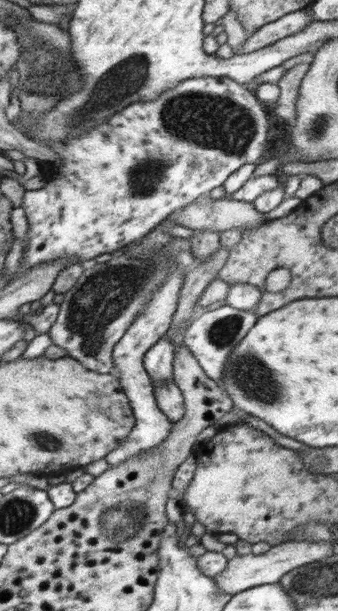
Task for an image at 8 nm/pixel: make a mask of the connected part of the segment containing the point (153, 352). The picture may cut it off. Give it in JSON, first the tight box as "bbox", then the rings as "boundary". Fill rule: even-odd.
{"bbox":[143,337,174,390],"boundary":[[[162,337],[156,345],[148,350],[144,358],[143,364],[151,378],[154,390],[159,387],[159,384],[167,384],[173,380],[172,359],[174,356],[172,344],[168,339]]]}

